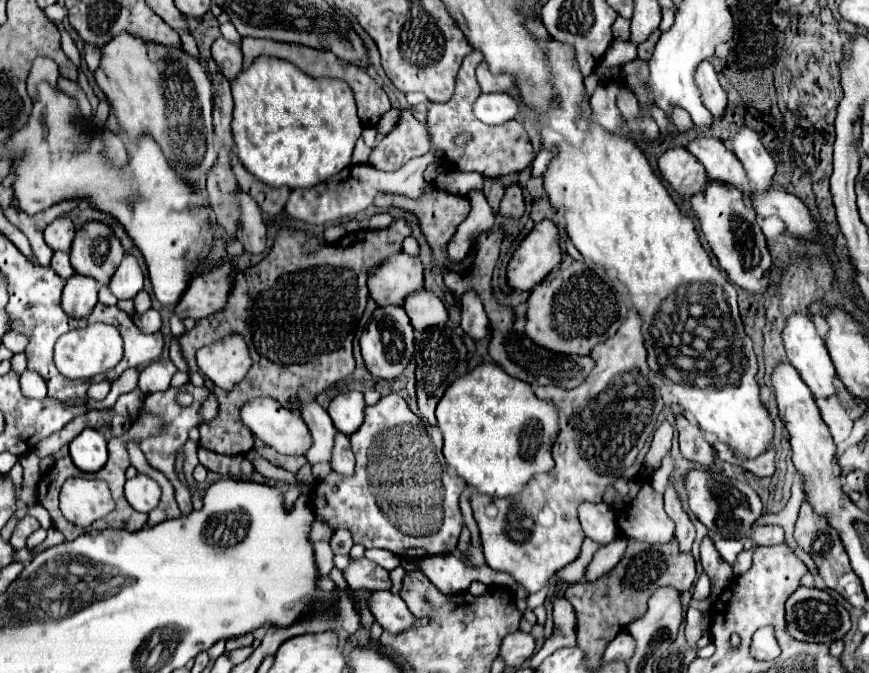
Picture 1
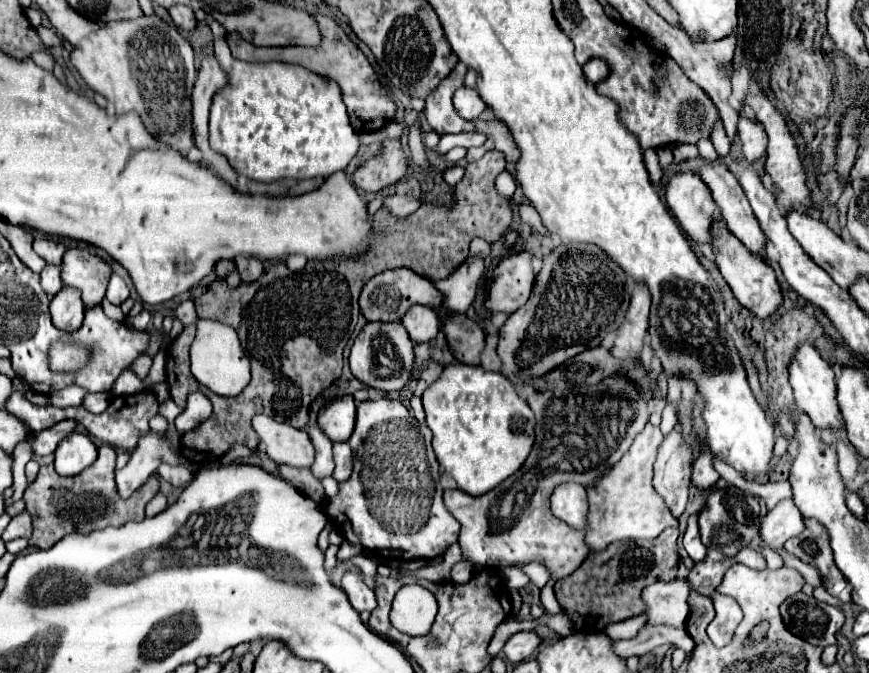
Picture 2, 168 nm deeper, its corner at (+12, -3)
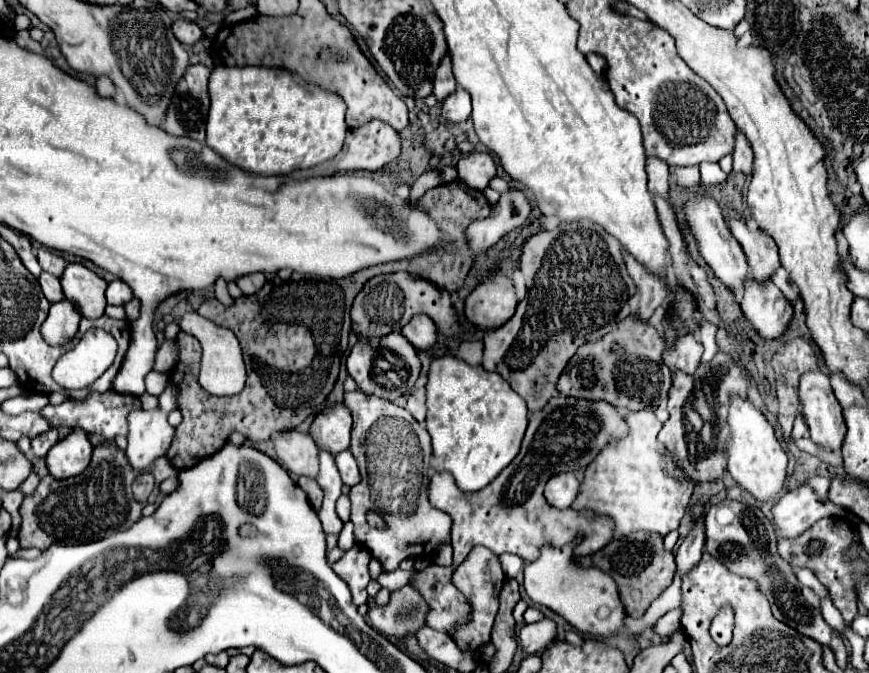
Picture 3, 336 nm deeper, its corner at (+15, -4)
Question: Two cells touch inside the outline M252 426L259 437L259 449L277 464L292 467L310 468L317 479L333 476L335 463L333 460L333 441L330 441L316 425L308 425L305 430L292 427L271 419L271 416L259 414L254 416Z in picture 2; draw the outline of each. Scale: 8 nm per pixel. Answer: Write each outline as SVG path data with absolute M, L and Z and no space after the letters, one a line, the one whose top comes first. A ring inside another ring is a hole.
M259 414L254 416L252 426L259 437L259 449L273 459L277 464L292 467L310 468L315 461L315 447L307 430L300 430L288 423L271 419L271 416Z
M308 425L306 430L315 447L315 461L310 467L312 474L319 480L329 475L333 476L333 469L335 468L333 460L333 441L330 441L316 425Z

